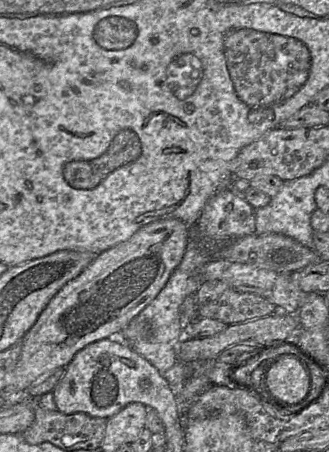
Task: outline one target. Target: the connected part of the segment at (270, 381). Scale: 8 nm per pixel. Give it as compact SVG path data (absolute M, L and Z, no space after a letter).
M280 355L265 375L265 392L283 406L307 397L312 385L309 365L298 355Z

